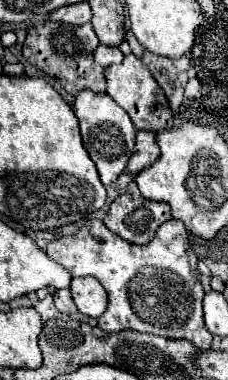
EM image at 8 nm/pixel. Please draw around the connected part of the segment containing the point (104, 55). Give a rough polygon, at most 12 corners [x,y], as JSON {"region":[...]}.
{"region":[[100,44],[94,58],[100,66],[124,60],[120,48]]}

